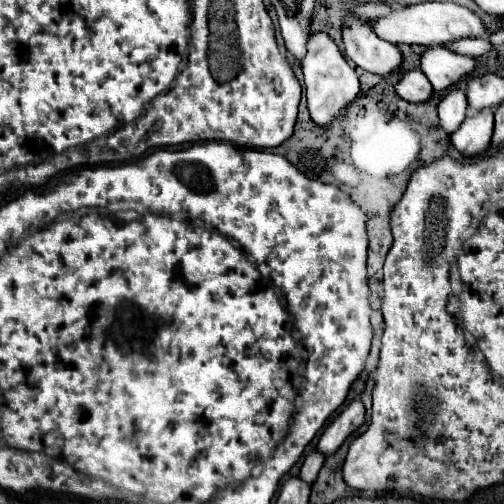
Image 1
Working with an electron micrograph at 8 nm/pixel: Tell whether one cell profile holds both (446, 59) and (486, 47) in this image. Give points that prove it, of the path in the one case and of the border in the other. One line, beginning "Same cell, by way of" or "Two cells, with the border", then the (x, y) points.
Two cells, with the border (445, 46), (446, 48), (452, 49), (454, 52), (464, 53), (466, 56), (475, 58)

